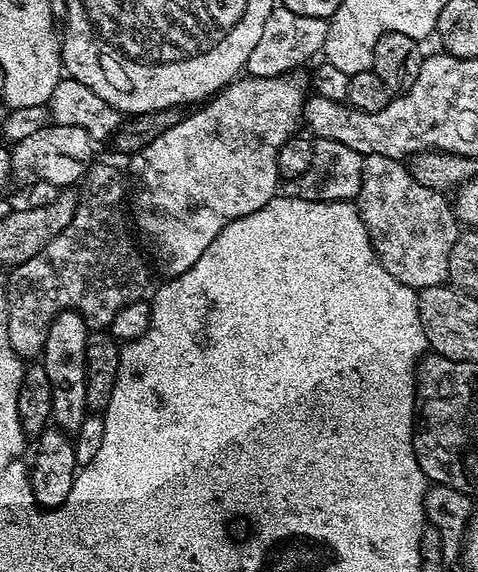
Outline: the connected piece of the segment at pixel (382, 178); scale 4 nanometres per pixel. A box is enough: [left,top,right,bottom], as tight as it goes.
[358,156,462,287]

